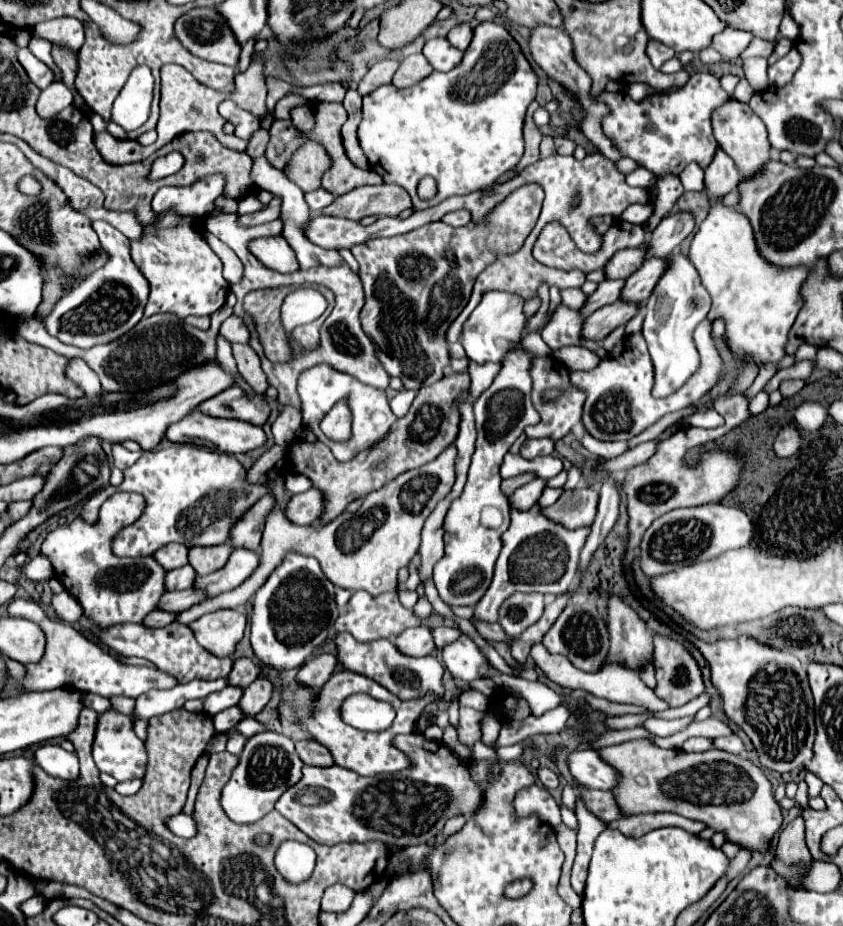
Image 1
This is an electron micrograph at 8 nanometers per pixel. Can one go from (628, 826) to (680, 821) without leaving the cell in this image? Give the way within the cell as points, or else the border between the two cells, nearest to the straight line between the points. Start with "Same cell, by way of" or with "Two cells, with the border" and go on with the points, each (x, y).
Same cell, by way of (654, 822)

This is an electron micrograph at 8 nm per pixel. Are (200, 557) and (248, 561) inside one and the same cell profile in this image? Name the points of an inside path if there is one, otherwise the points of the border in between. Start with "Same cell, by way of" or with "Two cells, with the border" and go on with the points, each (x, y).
Two cells, with the border (197, 575), (207, 576), (223, 568), (226, 562), (228, 562), (233, 549)

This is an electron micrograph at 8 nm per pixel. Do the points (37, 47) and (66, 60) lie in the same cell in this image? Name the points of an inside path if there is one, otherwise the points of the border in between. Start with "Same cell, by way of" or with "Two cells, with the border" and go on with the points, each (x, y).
Two cells, with the border (53, 45), (52, 56), (53, 59), (56, 61), (57, 67), (60, 67), (61, 79), (63, 79), (63, 82)

